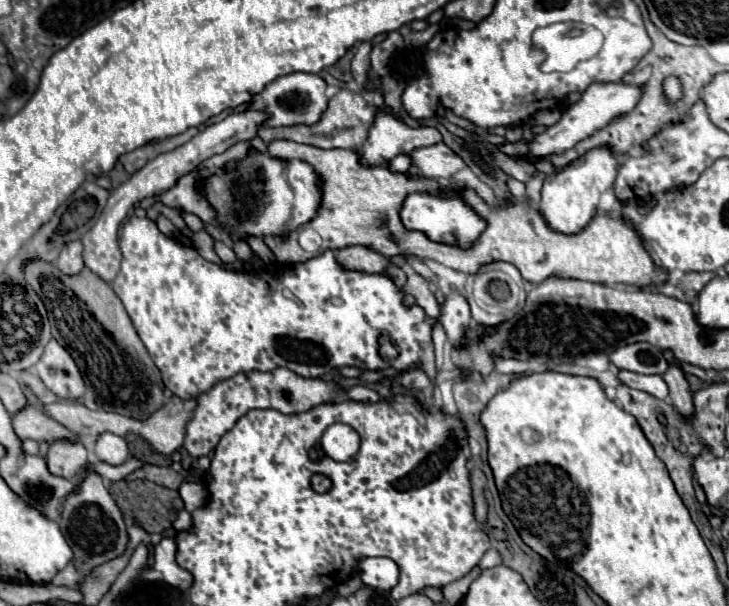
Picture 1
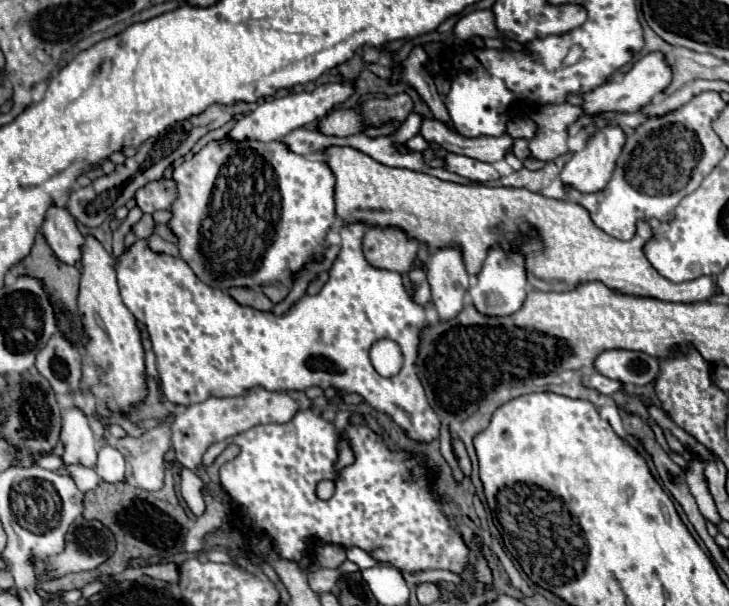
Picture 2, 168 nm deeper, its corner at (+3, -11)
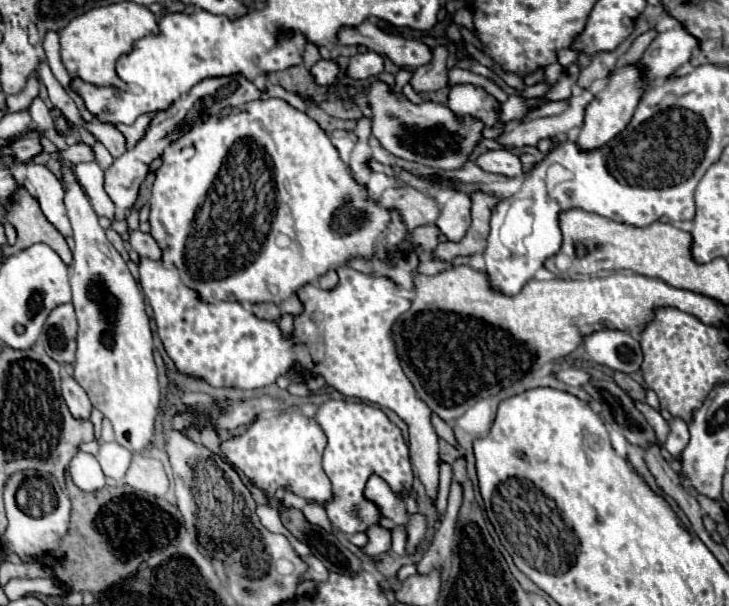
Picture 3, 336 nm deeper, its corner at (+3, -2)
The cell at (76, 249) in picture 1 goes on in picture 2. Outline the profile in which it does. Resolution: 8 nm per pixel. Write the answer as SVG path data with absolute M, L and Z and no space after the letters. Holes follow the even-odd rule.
M50 207L46 221L40 227L40 233L62 263L76 265L78 261L82 261L84 237L66 209Z

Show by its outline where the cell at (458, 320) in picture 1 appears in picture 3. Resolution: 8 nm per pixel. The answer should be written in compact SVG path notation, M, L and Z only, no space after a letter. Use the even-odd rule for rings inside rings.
M458 190L444 206L440 212L440 218L436 220L436 226L442 230L442 234L452 240L458 242L464 238L466 230L470 228L470 192Z

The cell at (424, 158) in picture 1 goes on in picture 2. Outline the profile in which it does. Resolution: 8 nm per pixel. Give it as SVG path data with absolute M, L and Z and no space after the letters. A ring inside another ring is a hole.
M452 153L444 157L444 169L458 173L460 177L466 177L468 181L478 181L478 183L496 181L500 177L498 171L490 163L482 163L482 161L462 157L462 155L452 155Z

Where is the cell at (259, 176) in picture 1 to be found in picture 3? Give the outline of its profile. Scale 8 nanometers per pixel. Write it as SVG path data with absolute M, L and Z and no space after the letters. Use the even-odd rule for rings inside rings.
M282 98L254 100L254 102L246 104L246 108L242 108L242 110L236 110L230 114L220 112L220 114L208 116L200 126L188 130L188 134L182 134L176 142L172 142L172 146L168 146L168 150L164 150L164 154L162 154L162 166L156 170L148 222L150 222L150 234L162 250L160 262L166 268L174 266L178 270L182 282L188 288L196 290L198 298L202 302L214 302L214 300L234 302L236 300L236 302L250 304L250 306L260 304L260 302L280 304L280 302L292 298L300 286L320 280L330 268L342 266L348 260L358 258L358 256L362 256L366 260L378 258L378 260L388 260L390 264L396 264L396 258L390 258L390 256L400 252L404 248L404 244L410 244L410 238L412 238L412 234L404 226L400 214L396 214L396 210L384 210L384 206L380 206L376 200L372 200L368 196L368 190L364 190L364 186L360 186L352 178L346 162L342 162L338 150L330 142L328 134L320 128L320 124L316 120L312 120L306 112L292 108ZM340 208L344 208L344 226L332 226L332 220Z

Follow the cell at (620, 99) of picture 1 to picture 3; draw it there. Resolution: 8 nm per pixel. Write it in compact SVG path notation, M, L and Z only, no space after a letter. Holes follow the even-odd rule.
M678 22L672 30L660 32L648 50L644 52L640 64L646 70L646 78L654 80L658 76L670 76L684 62L690 60L692 52L700 46L700 40L688 34L684 26Z

